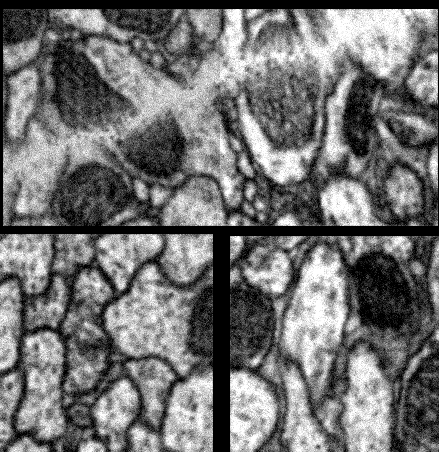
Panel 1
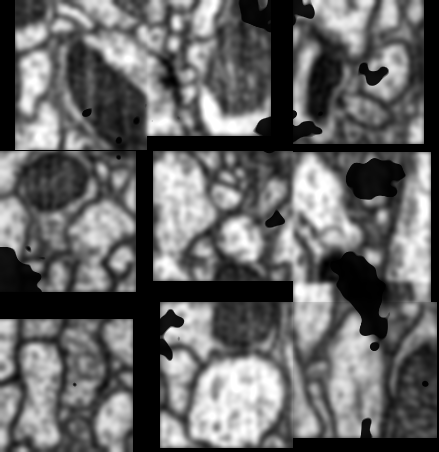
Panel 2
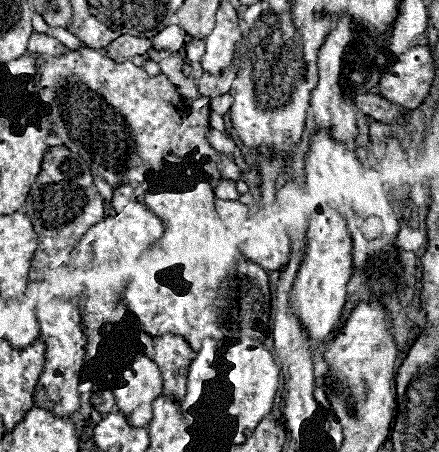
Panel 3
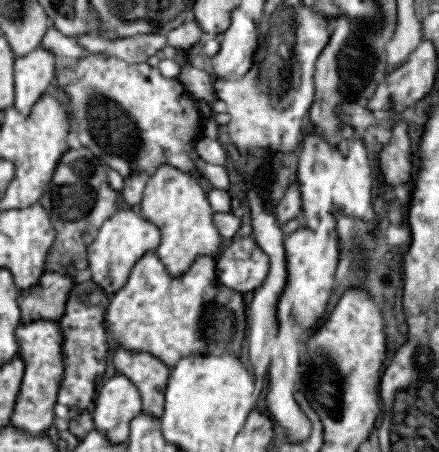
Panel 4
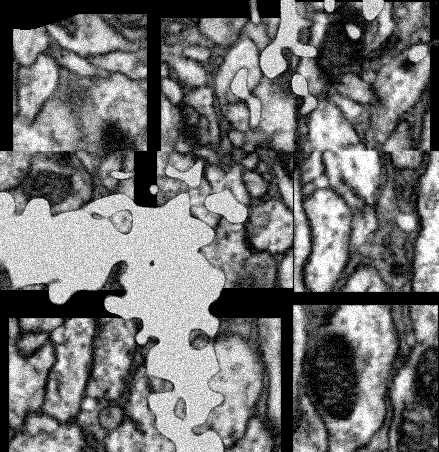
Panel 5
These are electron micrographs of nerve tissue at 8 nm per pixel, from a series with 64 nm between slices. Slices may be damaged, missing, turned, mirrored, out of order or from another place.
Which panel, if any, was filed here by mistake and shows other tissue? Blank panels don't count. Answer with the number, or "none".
none

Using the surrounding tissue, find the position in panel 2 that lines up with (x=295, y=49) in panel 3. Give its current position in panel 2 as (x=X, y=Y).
(x=261, y=39)

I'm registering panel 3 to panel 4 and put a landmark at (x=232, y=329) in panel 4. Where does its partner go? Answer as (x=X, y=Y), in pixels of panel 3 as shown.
(x=256, y=305)

